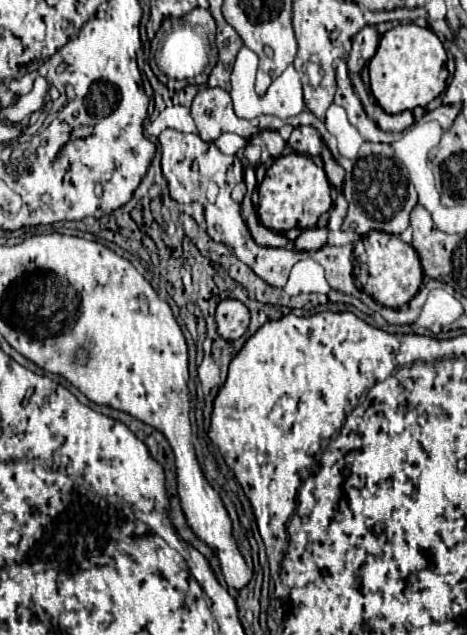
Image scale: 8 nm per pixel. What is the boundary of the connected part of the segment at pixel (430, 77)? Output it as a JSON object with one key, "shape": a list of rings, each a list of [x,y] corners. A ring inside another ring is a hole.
{"shape":[[[400,23],[382,35],[376,53],[368,63],[368,71],[370,91],[386,113],[412,111],[414,107],[426,107],[444,91],[448,79],[446,51],[428,27]]]}

